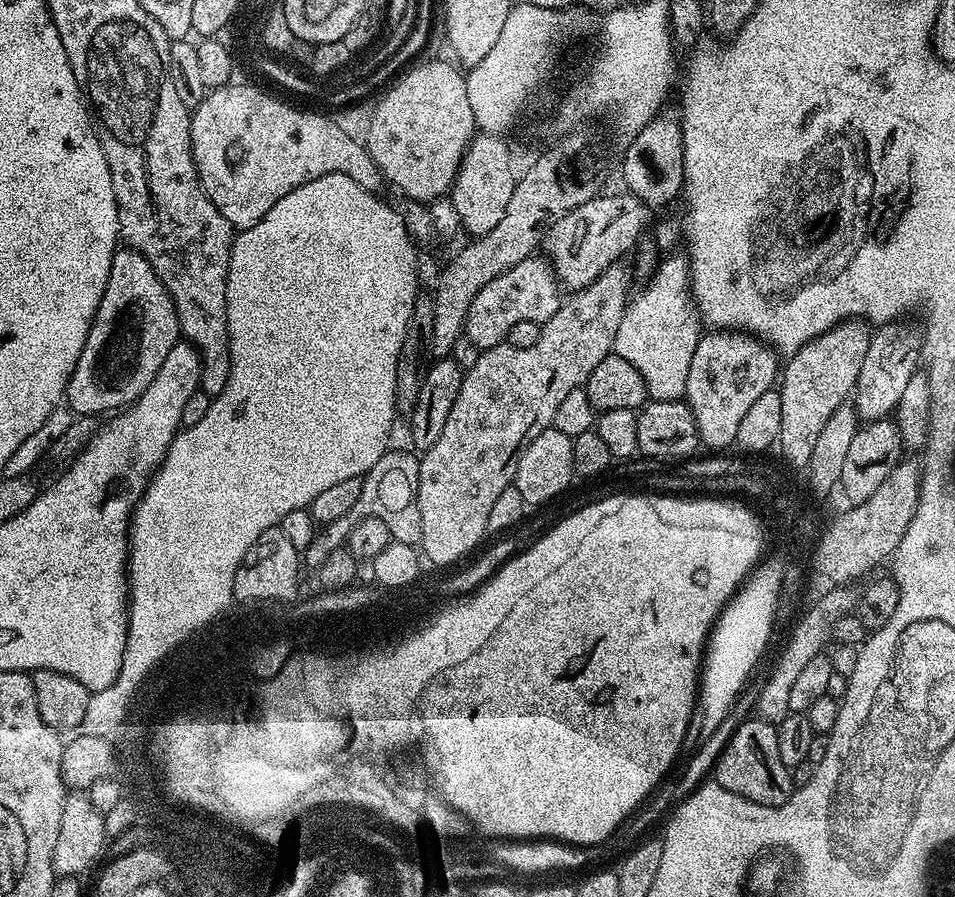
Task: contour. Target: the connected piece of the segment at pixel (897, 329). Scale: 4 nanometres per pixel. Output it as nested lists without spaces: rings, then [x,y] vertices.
[[[889,322],[875,331],[869,339],[866,357],[859,370],[856,391],[852,396],[852,404],[861,421],[872,423],[889,417],[896,409],[912,374],[919,364],[917,348],[920,338],[908,334],[902,322]]]

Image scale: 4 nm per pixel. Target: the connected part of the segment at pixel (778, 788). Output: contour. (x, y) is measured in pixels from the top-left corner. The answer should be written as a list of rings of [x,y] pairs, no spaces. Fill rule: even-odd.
[[[759,718],[743,719],[716,760],[715,783],[730,790],[730,794],[746,798],[751,804],[760,804],[764,808],[781,808],[787,800],[793,799],[794,792],[793,773],[782,762],[778,740],[777,725],[773,721]]]

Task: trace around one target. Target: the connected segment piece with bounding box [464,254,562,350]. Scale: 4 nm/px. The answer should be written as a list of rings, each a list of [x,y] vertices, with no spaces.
[[[533,254],[527,256],[518,266],[506,270],[494,282],[488,282],[478,290],[478,298],[470,302],[470,310],[466,314],[464,323],[464,335],[474,342],[481,350],[497,348],[499,344],[507,341],[510,330],[518,326],[518,322],[534,322],[543,326],[550,318],[554,318],[556,311],[562,303],[561,285],[558,283],[552,265],[547,259]]]

